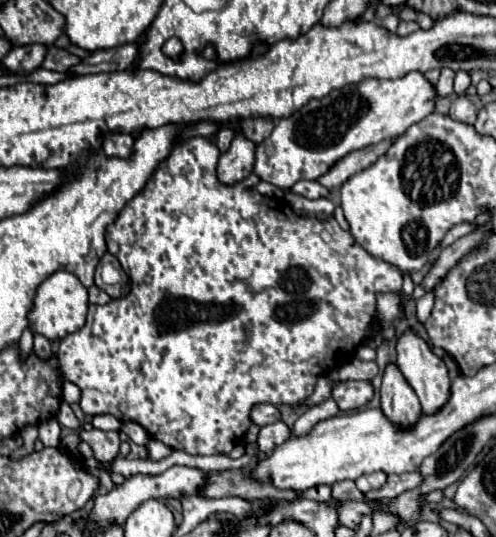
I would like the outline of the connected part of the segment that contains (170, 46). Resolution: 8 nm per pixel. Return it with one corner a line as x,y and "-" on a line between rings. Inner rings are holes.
177,37
167,39
165,45
163,45
163,53
169,55
169,57
173,57
173,59
177,59
181,55
181,51
183,51
183,45
181,45
181,41

